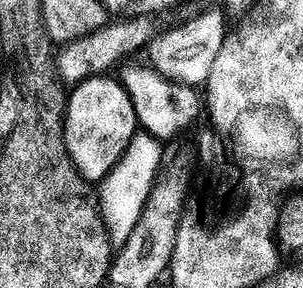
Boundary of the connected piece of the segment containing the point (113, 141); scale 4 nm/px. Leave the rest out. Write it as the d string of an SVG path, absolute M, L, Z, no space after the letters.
M89 77L67 99L64 138L69 156L84 179L91 184L105 180L128 150L138 132L133 102L121 83Z

